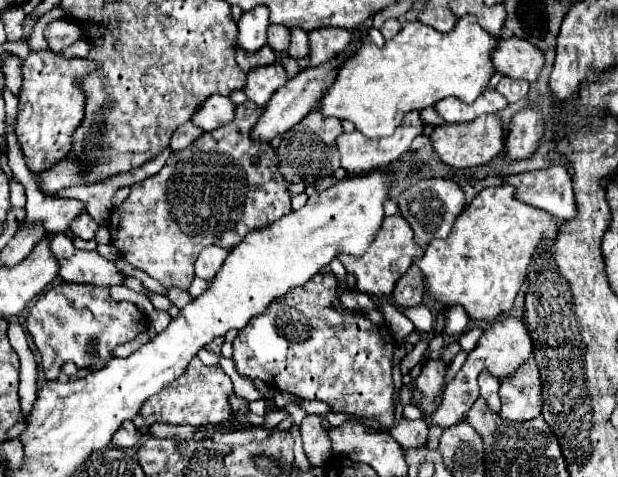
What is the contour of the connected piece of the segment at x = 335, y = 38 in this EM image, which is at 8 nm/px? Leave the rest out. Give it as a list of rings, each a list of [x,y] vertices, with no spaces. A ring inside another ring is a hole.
[[[321,27],[309,33],[309,43],[311,43],[311,65],[319,65],[325,61],[335,59],[337,55],[345,53],[349,43],[353,39],[353,33],[347,29],[335,29],[335,27]]]

